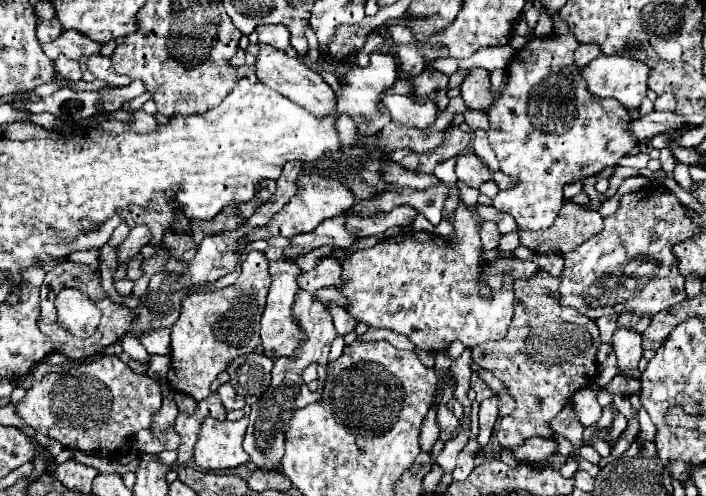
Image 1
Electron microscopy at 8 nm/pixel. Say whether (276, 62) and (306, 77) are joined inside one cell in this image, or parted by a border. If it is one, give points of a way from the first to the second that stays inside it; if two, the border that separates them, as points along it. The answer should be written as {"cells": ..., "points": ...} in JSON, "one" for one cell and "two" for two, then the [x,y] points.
{"cells":"one","points":[[291,73]]}

